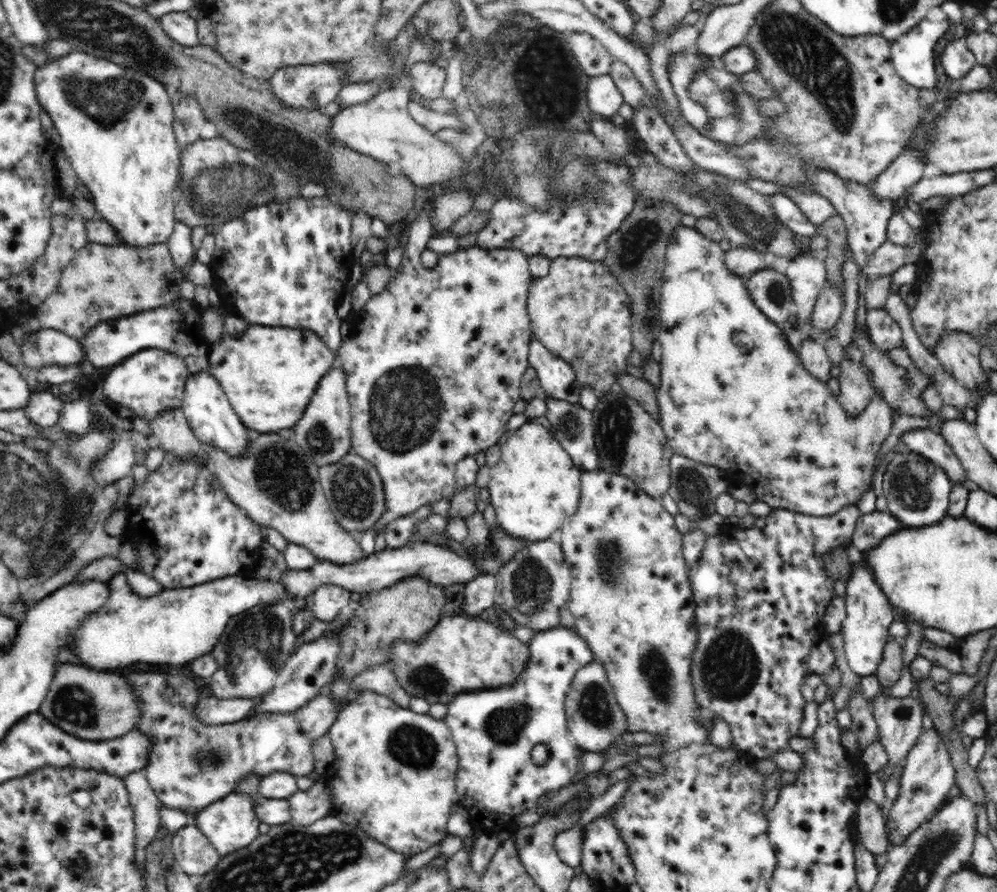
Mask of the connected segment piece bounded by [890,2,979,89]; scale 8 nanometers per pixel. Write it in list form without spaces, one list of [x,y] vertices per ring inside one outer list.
[[[966,2],[965,6],[962,6],[961,10],[963,15],[960,26],[956,26],[949,19],[944,19],[941,22],[931,22],[928,19],[922,19],[915,27],[912,27],[908,32],[890,42],[891,63],[894,65],[894,69],[896,69],[900,78],[903,78],[909,85],[915,86],[917,89],[932,88],[936,84],[936,62],[934,62],[936,44],[942,40],[942,36],[946,32],[950,32],[952,27],[961,29],[962,26],[966,26],[969,28],[972,18],[979,11],[978,8],[971,6],[968,2]]]

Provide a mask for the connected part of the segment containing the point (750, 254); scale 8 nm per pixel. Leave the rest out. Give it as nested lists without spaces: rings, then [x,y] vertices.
[[[731,247],[725,252],[725,265],[730,272],[742,278],[748,278],[764,268],[774,268],[774,263],[770,262],[767,255],[742,247]]]

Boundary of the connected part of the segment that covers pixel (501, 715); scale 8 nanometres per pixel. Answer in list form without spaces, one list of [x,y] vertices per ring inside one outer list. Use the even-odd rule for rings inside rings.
[[[558,626],[553,629],[548,629],[545,631],[537,631],[532,640],[528,644],[528,664],[524,666],[524,672],[516,678],[516,682],[512,684],[506,684],[506,686],[500,686],[500,688],[487,688],[484,690],[472,690],[472,692],[462,692],[462,694],[456,694],[456,698],[452,698],[450,704],[446,704],[448,707],[447,715],[443,718],[443,721],[448,725],[451,732],[452,740],[456,745],[457,755],[458,755],[458,770],[456,770],[456,801],[464,806],[470,813],[471,819],[474,822],[479,822],[484,824],[484,827],[489,831],[492,827],[496,827],[499,824],[504,824],[515,820],[519,814],[526,812],[526,810],[531,811],[543,811],[541,808],[541,803],[538,802],[538,798],[545,797],[549,792],[554,792],[559,790],[564,786],[568,786],[572,782],[572,778],[576,776],[578,772],[578,766],[580,766],[580,760],[583,759],[582,751],[576,741],[572,740],[569,734],[569,728],[567,725],[567,716],[565,713],[565,698],[571,687],[572,679],[580,667],[586,666],[588,662],[594,661],[592,657],[592,651],[590,650],[588,643],[579,635],[576,634],[574,629],[569,629],[566,627]],[[536,744],[546,744],[549,752],[550,760],[545,765],[536,765],[532,759],[532,748]]]

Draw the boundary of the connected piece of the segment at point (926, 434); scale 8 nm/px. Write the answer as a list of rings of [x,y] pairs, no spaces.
[[[912,429],[905,432],[899,444],[905,444],[907,451],[921,454],[938,467],[942,467],[953,485],[969,483],[960,459],[952,452],[952,447],[935,429]]]

